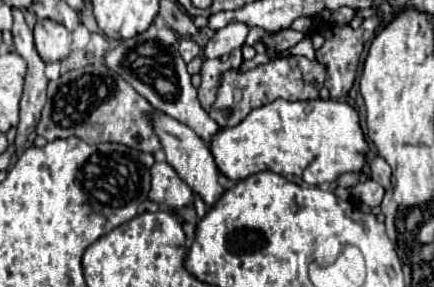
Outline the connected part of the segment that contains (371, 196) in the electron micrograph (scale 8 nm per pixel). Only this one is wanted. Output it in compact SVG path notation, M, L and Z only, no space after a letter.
M368 178L366 182L360 182L352 188L352 196L356 196L360 202L374 208L374 206L380 206L382 196L384 196L384 188L378 182L374 182L372 178Z

